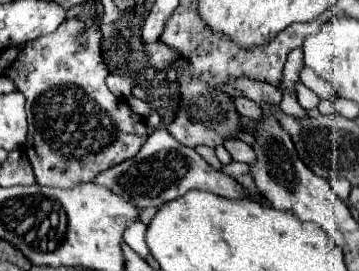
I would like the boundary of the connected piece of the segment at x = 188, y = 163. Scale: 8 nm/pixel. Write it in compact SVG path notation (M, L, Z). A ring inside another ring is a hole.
M158 128L150 134L150 138L142 146L142 150L136 154L136 158L126 160L114 168L108 168L106 172L100 172L92 182L106 186L108 190L132 202L138 208L148 208L148 206L160 208L166 202L182 198L188 190L204 190L204 192L212 192L212 194L226 196L226 198L244 196L244 186L240 186L232 178L208 166L196 154L194 148L186 148L174 136L170 136L170 132L164 128Z

